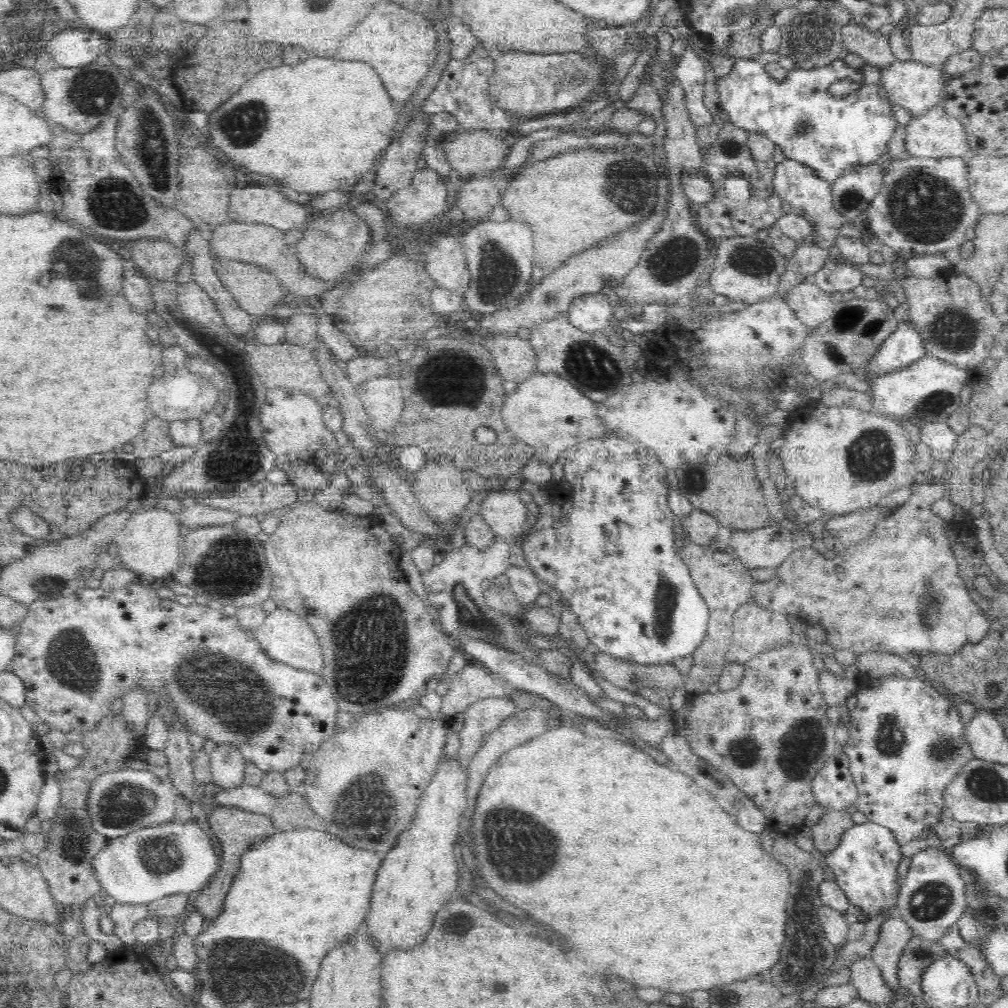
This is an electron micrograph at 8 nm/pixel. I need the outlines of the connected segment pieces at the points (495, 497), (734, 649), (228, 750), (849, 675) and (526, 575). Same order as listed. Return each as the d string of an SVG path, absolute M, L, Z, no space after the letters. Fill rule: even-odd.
M514 490L492 491L480 504L478 514L496 536L521 539L529 526L531 514Z
M744 604L740 610L733 614L733 630L730 648L725 654L730 663L735 662L744 665L747 660L761 652L776 648L778 645L787 645L793 641L791 624L787 615L762 608L762 606L754 606L754 604ZM746 608L750 608L750 612L744 612Z
M218 744L209 754L211 776L217 789L232 789L244 784L246 761L236 746Z
M855 663L844 666L844 674L841 677L836 677L833 672L819 672L818 683L820 684L820 692L826 704L836 706L846 703L846 696L851 696L854 693L854 686L857 686L861 672Z
M511 565L503 573L502 580L509 583L510 589L517 597L519 607L534 608L542 584L530 568Z

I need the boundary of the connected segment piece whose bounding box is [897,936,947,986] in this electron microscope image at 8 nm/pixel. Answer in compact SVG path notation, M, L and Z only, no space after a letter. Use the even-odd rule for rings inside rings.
M913 936L898 964L897 976L900 986L910 986L914 982L920 982L923 971L946 954L947 950L939 940L929 942L922 937Z

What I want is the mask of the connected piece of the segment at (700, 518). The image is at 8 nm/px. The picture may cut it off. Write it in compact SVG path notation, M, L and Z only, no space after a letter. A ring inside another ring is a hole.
M692 509L689 515L681 517L684 537L698 545L708 545L716 539L719 523L716 518L702 510Z

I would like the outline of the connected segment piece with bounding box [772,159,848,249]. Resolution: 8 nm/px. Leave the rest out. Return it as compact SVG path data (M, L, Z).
M784 159L774 169L772 190L775 194L782 196L788 209L802 214L813 226L813 236L820 248L829 249L834 247L834 240L838 235L838 229L848 223L848 218L840 215L832 205L832 183L816 175L814 169L804 163Z

